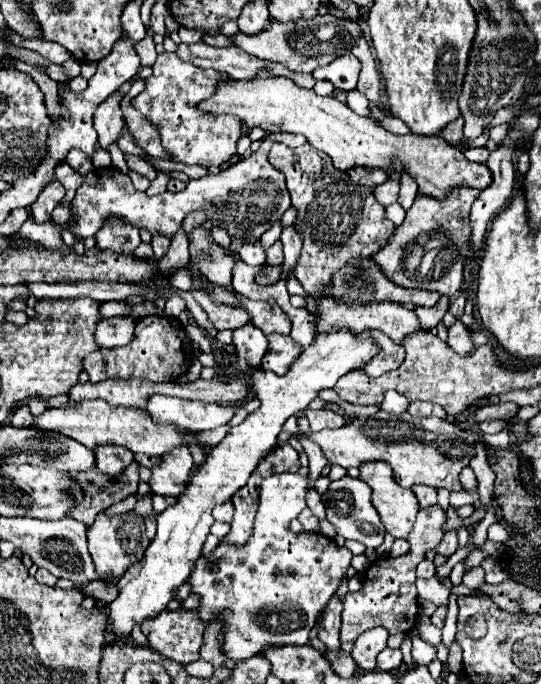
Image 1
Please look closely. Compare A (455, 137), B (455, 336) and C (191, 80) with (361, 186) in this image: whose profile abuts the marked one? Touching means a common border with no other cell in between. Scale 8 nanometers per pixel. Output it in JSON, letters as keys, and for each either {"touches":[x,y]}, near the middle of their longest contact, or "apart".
{"A":"apart","B":"apart","C":"apart"}

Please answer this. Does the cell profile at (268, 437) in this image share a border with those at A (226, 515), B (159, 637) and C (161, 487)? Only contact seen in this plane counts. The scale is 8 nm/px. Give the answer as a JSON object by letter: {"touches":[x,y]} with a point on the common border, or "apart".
{"A":{"touches":[214,506]},"B":{"touches":[153,616]},"C":{"touches":[187,484]}}

